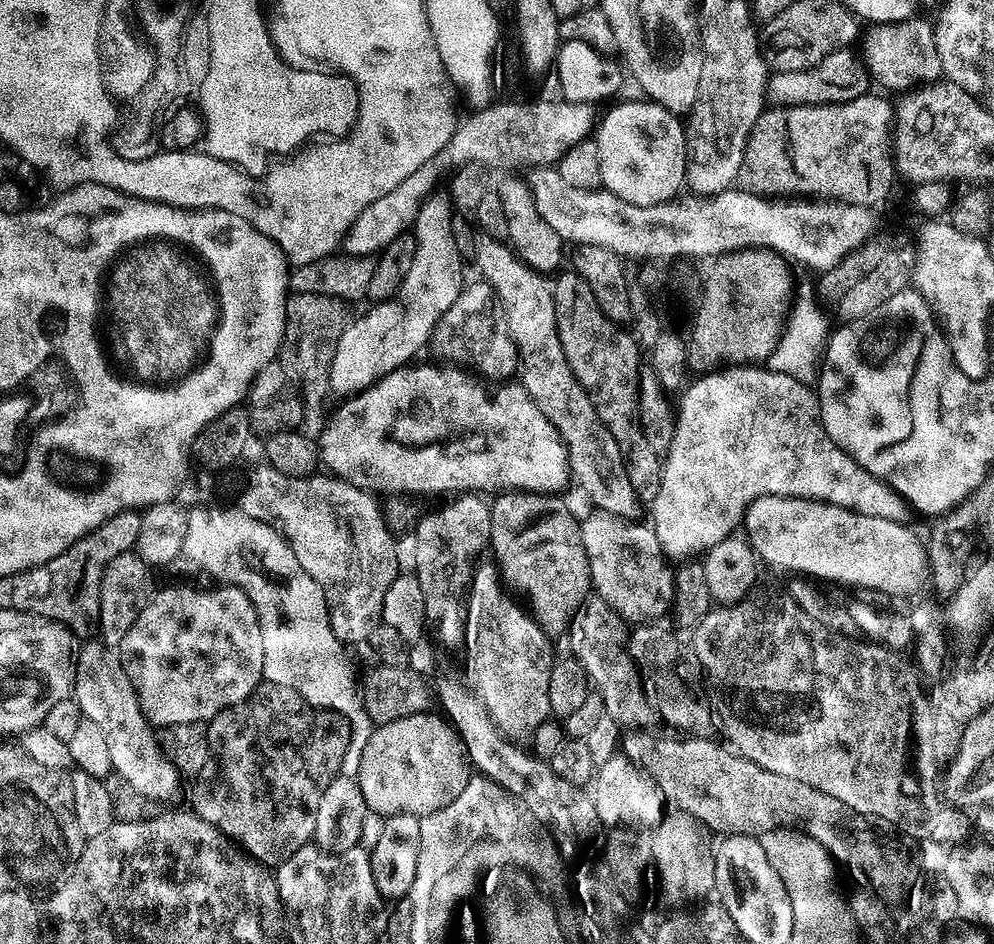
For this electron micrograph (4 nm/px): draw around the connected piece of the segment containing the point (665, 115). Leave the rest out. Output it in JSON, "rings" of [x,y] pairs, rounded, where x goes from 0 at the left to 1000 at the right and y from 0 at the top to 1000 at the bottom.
{"rings":[[[643,105],[620,110],[603,124],[598,147],[602,155],[604,195],[638,218],[658,218],[681,211],[689,198],[689,132],[673,114]]]}

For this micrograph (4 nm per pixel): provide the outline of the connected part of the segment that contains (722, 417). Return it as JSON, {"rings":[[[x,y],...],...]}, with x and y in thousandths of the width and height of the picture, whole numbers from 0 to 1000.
{"rings":[[[728,388],[723,392],[713,393],[700,401],[702,403],[698,404],[696,408],[693,406],[687,412],[686,418],[688,417],[688,421],[684,424],[684,430],[682,426],[682,431],[679,433],[677,464],[666,487],[666,515],[654,532],[654,538],[656,538],[654,557],[662,570],[664,584],[673,594],[676,592],[684,593],[680,595],[688,595],[693,591],[703,590],[713,581],[722,578],[722,574],[726,574],[731,568],[737,567],[745,558],[748,546],[753,542],[753,537],[768,525],[798,525],[808,530],[830,530],[833,534],[847,536],[851,540],[863,544],[875,544],[879,549],[895,549],[904,555],[914,554],[915,535],[913,531],[894,513],[884,508],[879,502],[867,498],[865,490],[859,485],[855,485],[852,479],[845,476],[831,460],[831,456],[825,449],[825,425],[822,416],[814,408],[803,405],[803,400],[795,400],[795,396],[776,394],[772,388]]]}

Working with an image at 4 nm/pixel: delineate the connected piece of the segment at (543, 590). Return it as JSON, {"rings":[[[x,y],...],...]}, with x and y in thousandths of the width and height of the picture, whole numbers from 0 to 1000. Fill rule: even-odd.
{"rings":[[[508,521],[493,534],[493,586],[499,592],[497,597],[502,613],[508,620],[511,618],[521,630],[531,631],[535,657],[551,672],[562,665],[570,666],[597,626],[594,600],[586,578],[584,551],[563,529],[562,524],[546,521]]]}

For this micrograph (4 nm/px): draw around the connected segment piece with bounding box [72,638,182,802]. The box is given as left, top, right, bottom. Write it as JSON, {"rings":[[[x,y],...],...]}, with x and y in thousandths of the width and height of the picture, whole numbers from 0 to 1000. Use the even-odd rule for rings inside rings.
{"rings":[[[89,676],[81,682],[85,683],[81,686],[79,683],[76,691],[76,720],[72,724],[81,760],[96,765],[103,772],[111,793],[113,818],[127,824],[127,828],[131,828],[135,837],[147,841],[147,845],[166,850],[180,837],[183,823],[166,794],[161,792],[154,768],[143,756],[135,727],[131,727],[131,718],[127,718],[118,688],[109,685],[100,676]]]}

